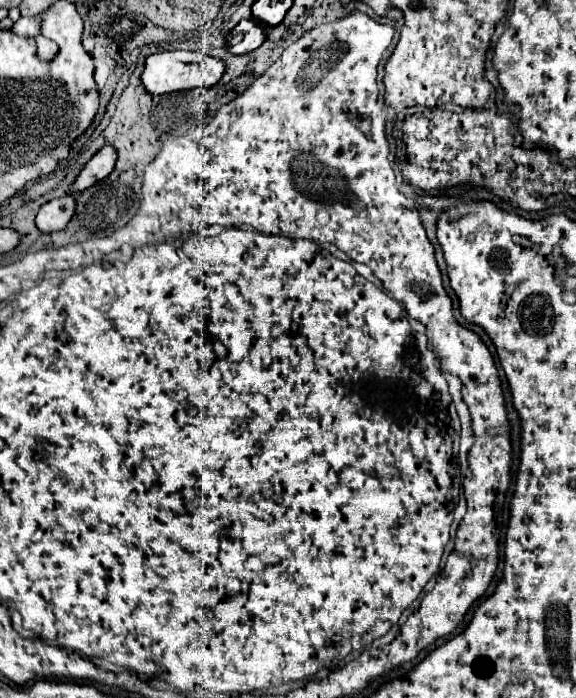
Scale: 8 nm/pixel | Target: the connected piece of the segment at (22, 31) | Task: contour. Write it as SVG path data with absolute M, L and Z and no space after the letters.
M39 15L37 17L21 17L13 29L15 35L23 35L23 37L37 37L39 35Z

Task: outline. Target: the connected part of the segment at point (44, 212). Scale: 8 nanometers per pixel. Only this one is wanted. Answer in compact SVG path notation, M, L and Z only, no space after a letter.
M65 195L59 199L53 199L49 203L45 203L39 213L37 213L37 227L43 233L53 233L53 231L61 231L67 227L69 219L75 213L75 197L73 195Z

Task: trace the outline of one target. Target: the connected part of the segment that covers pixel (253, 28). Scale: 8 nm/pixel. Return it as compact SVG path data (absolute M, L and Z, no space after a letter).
M243 19L227 37L227 47L235 55L251 53L265 41L265 27L257 19Z

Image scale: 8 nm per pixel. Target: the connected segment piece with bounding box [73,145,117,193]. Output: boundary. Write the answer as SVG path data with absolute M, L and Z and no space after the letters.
M105 145L99 153L95 153L83 167L83 171L79 173L77 181L73 183L73 191L83 191L87 187L91 187L93 183L105 179L111 169L115 167L115 161L117 161L117 149L113 145Z

